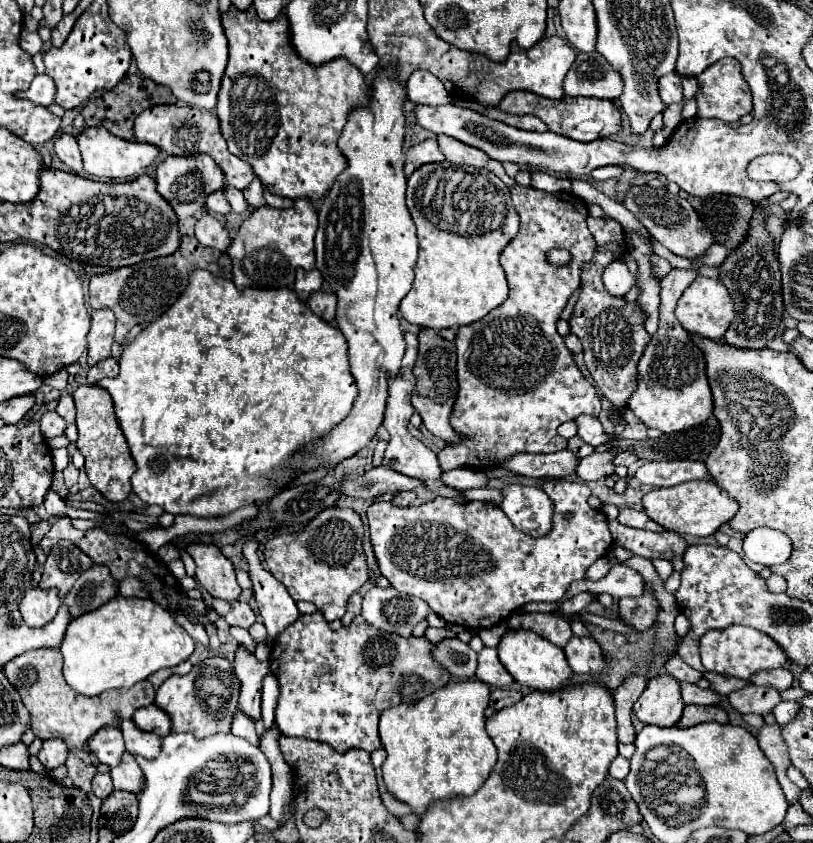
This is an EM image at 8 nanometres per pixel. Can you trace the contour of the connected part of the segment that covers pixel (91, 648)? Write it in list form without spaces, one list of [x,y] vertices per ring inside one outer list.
[[[116,596],[112,602],[106,602],[100,606],[100,610],[92,610],[88,614],[82,614],[80,618],[74,618],[72,624],[66,630],[64,642],[60,646],[60,652],[64,656],[64,678],[72,690],[84,694],[84,696],[98,696],[104,690],[114,688],[130,688],[138,682],[144,682],[150,674],[172,668],[184,662],[194,652],[194,640],[186,634],[182,626],[178,626],[172,620],[172,614],[164,610],[160,604],[156,604],[152,598],[124,598]]]

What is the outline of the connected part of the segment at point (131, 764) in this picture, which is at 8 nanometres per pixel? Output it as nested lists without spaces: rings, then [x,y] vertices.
[[[124,752],[124,758],[120,766],[110,768],[110,776],[114,782],[116,790],[126,790],[126,792],[138,792],[142,786],[142,770],[132,758],[132,754]]]

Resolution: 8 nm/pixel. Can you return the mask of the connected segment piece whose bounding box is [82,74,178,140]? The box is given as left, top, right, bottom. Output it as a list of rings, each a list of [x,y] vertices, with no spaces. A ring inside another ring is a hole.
[[[132,74],[132,76],[126,76],[116,88],[104,92],[100,98],[94,98],[90,100],[84,108],[82,108],[82,116],[86,120],[86,126],[102,126],[106,130],[110,130],[114,136],[118,138],[124,138],[124,140],[136,140],[134,138],[134,120],[140,112],[152,108],[152,106],[158,106],[158,104],[176,104],[178,100],[174,98],[174,94],[166,88],[166,86],[160,86],[144,76],[138,76],[138,74]]]

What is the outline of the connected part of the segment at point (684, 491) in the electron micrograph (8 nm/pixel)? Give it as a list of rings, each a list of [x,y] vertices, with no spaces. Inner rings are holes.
[[[712,480],[702,482],[684,482],[672,488],[656,488],[648,492],[644,498],[644,510],[646,514],[664,526],[670,532],[678,534],[692,534],[692,536],[710,536],[714,534],[722,524],[726,524],[738,510],[738,504],[720,490]]]

